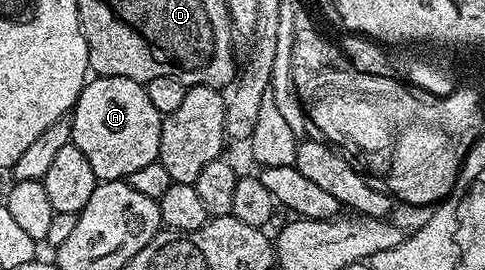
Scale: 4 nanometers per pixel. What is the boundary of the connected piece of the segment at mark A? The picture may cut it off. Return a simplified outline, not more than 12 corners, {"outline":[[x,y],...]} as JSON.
{"outline":[[95,76],[69,116],[96,181],[159,159],[140,81]]}

